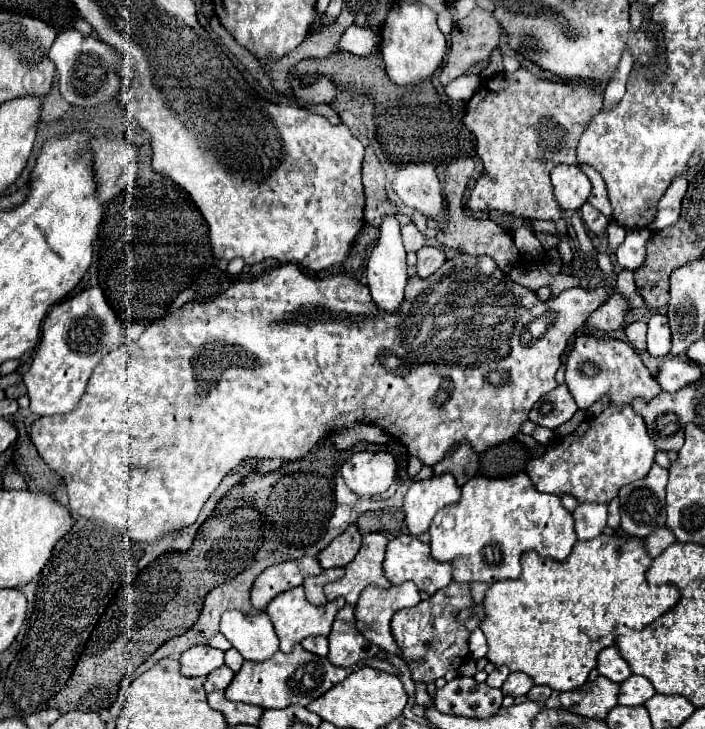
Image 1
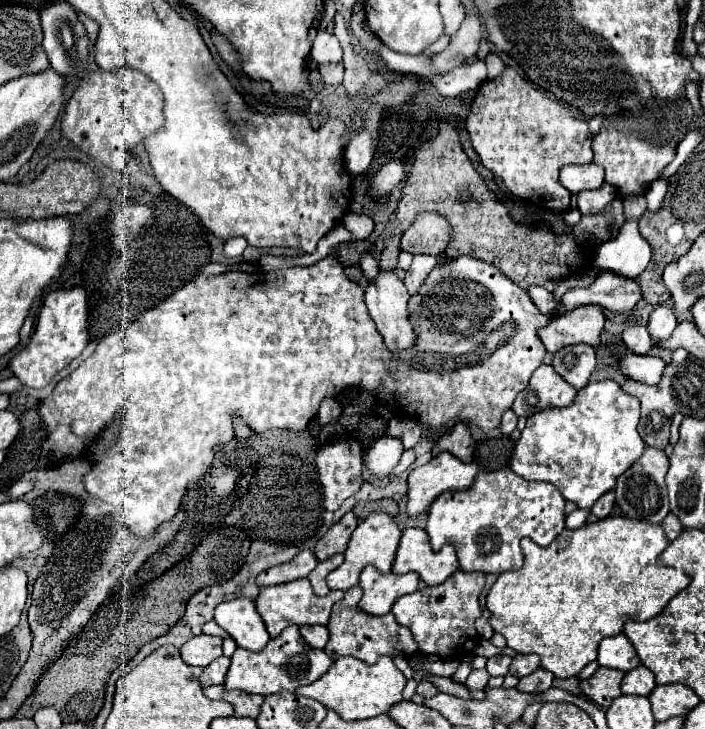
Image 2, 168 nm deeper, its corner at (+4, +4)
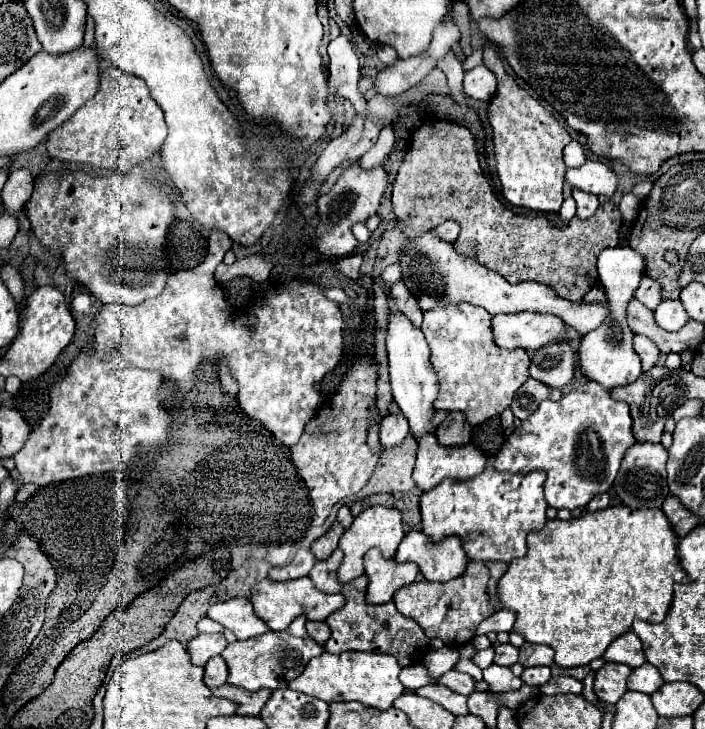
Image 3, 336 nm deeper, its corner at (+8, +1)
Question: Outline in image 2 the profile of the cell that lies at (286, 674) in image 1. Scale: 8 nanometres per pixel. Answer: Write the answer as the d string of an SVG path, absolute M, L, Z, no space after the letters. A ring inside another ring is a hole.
M288 626L280 636L270 638L270 642L260 652L250 652L244 648L236 648L232 654L232 664L226 674L224 688L228 690L244 690L248 694L276 694L276 692L294 692L302 684L310 684L318 680L332 666L332 658L326 656L324 650L316 650L300 638L298 626Z

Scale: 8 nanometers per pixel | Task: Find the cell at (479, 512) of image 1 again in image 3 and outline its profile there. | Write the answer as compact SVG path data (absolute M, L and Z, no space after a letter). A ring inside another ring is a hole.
M486 467L472 481L442 481L436 489L422 493L422 533L434 543L450 535L462 539L462 547L470 561L504 561L526 555L526 535L540 531L546 523L548 503L544 501L544 473L514 477Z

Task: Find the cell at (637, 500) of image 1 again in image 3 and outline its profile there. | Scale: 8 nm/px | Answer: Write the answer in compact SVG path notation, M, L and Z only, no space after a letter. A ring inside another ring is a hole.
M636 443L632 449L628 449L620 473L614 481L614 491L620 497L620 501L630 509L660 509L664 499L668 497L668 485L666 485L666 461L668 451L656 443Z

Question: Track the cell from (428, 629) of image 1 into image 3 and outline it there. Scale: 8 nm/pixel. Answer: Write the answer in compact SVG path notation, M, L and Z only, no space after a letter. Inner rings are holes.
M470 561L466 571L446 583L410 583L402 589L396 591L394 603L396 609L404 615L414 619L430 639L438 637L444 641L446 647L460 649L462 645L470 643L476 637L476 627L480 621L490 617L494 613L492 605L488 603L488 593L486 593L486 583L488 583L488 569L482 561Z

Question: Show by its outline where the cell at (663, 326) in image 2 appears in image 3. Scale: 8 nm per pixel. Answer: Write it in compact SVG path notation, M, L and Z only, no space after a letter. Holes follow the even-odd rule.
M662 301L656 307L654 317L658 327L664 331L678 331L688 321L688 315L684 313L684 307L680 305L680 301Z

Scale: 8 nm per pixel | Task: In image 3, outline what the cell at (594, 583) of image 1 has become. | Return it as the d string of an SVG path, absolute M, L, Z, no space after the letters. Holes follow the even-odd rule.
M618 505L618 507L608 507L600 513L586 513L584 517L570 519L568 523L560 521L560 519L554 519L554 521L548 521L540 533L530 533L528 535L528 553L526 553L526 557L512 561L508 571L498 581L498 599L502 603L502 609L512 609L516 613L516 623L514 623L512 631L520 633L528 643L542 643L542 645L552 647L556 665L560 665L562 669L588 665L590 661L602 657L604 649L618 635L630 631L630 625L632 625L634 619L660 623L666 617L670 601L672 601L672 593L674 593L672 587L676 583L684 583L684 579L686 579L686 573L680 569L678 557L676 557L676 543L678 543L678 539L676 539L674 531L672 531L672 527L670 527L670 523L668 523L668 519L664 517L662 511L632 511L624 505Z

